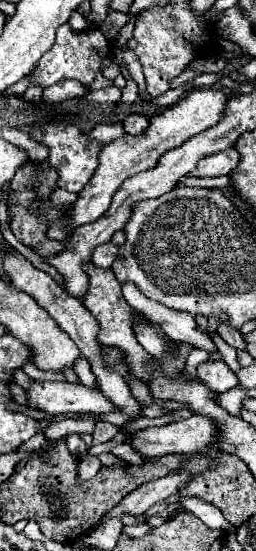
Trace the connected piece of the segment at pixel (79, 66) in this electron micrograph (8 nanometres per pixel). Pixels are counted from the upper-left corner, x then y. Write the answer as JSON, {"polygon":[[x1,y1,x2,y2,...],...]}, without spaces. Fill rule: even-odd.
{"polygon":[[69,23,57,29,57,41,55,45,39,59,39,63,31,69,29,77,29,87,51,87,63,79,75,79,83,85,91,85,95,75,101,71,103,61,111,57,113,53,113,43,103,35,101,29,85,29,85,31,75,31]]}

